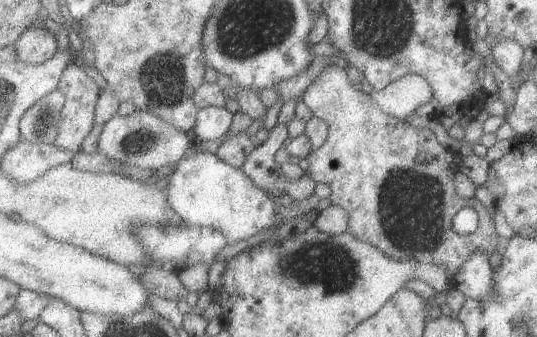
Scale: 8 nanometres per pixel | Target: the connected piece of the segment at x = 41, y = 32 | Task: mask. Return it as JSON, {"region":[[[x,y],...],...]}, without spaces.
{"region":[[[33,26],[16,45],[19,49],[19,59],[34,65],[48,63],[60,52],[58,39],[58,35],[54,35],[52,30],[45,26]]]}

